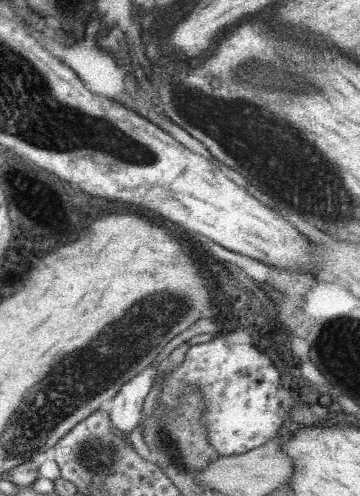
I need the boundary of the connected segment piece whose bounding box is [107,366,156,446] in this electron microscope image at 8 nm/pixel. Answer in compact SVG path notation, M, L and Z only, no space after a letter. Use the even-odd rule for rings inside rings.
M146 366L120 386L115 397L111 399L111 408L107 415L111 426L122 432L121 439L125 441L125 445L132 446L129 432L138 427L143 399L151 388L155 370L155 366Z

